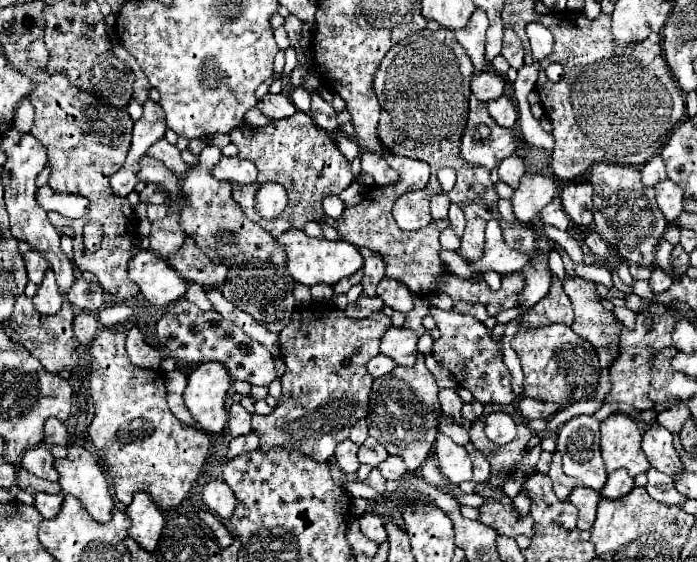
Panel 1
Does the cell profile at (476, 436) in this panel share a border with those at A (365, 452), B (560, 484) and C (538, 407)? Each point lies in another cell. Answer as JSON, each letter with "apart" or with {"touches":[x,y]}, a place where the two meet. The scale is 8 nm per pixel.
{"A":"apart","B":"apart","C":{"touches":[519,412]}}

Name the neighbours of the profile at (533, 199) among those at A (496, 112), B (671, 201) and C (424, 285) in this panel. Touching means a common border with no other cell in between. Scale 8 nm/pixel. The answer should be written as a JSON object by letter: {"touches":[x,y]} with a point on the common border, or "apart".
{"A":"apart","B":"apart","C":"apart"}

